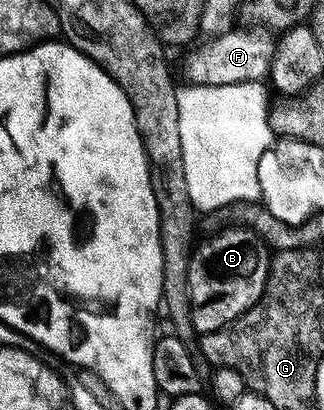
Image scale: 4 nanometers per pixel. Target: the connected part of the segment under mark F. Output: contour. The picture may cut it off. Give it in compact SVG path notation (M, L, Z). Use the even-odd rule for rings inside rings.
M238 26L232 32L225 32L223 36L207 39L206 45L196 49L186 64L186 72L190 75L189 83L224 86L225 84L239 84L253 80L265 81L273 66L276 40L265 27L253 27Z

